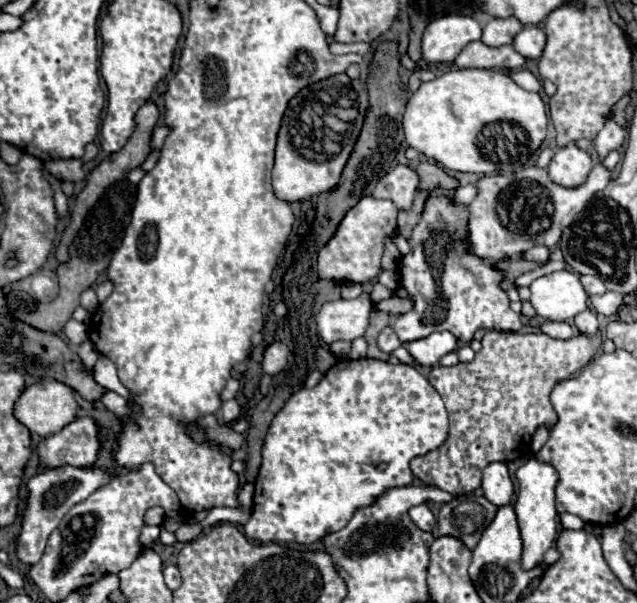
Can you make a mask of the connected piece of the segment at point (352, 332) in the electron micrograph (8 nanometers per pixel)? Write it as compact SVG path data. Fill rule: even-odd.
M359 295L357 299L345 301L329 301L317 313L317 333L325 343L333 343L339 339L353 341L361 337L369 325L371 299L369 295Z

